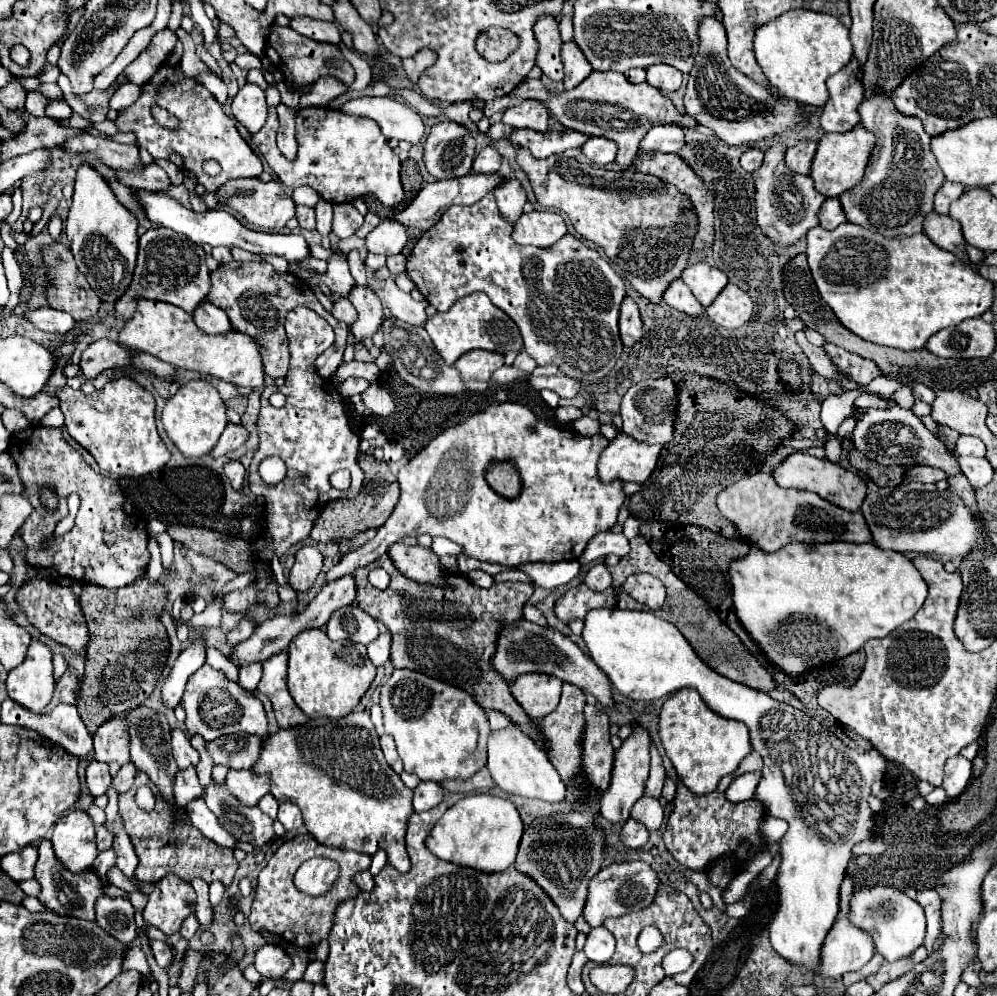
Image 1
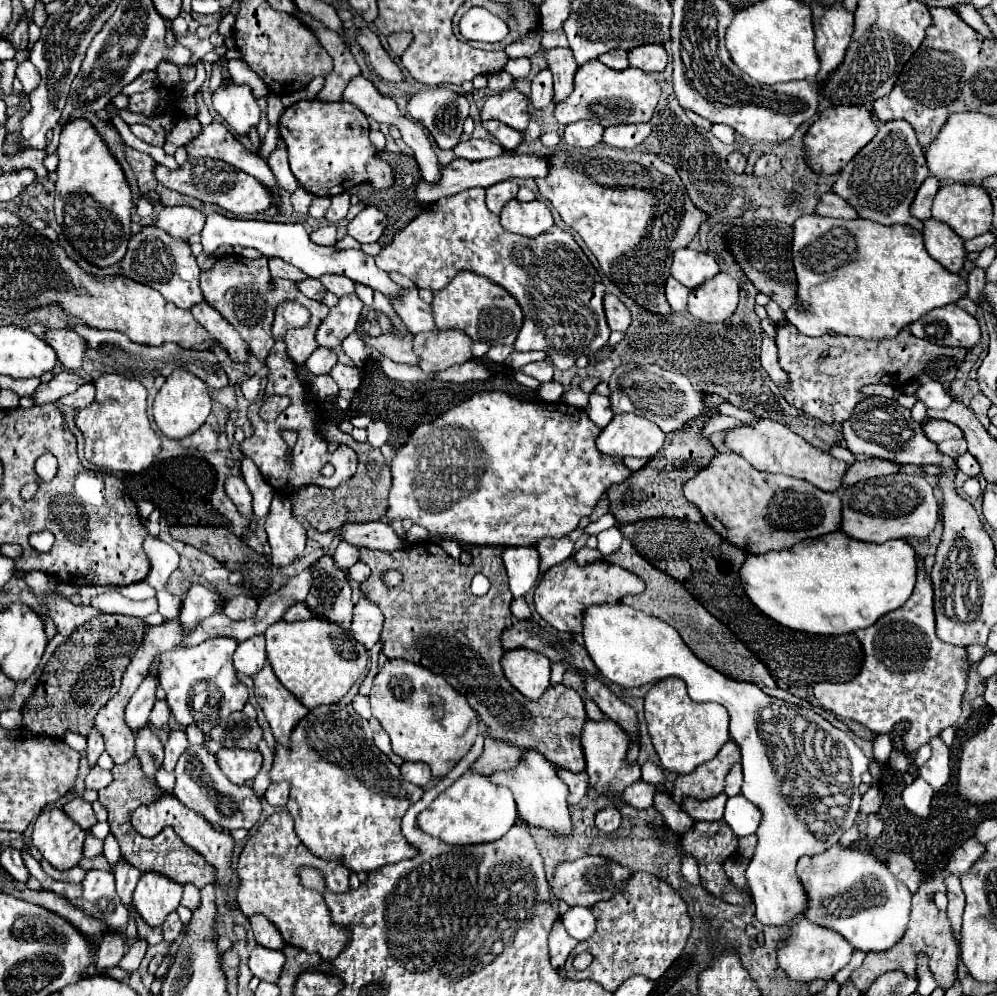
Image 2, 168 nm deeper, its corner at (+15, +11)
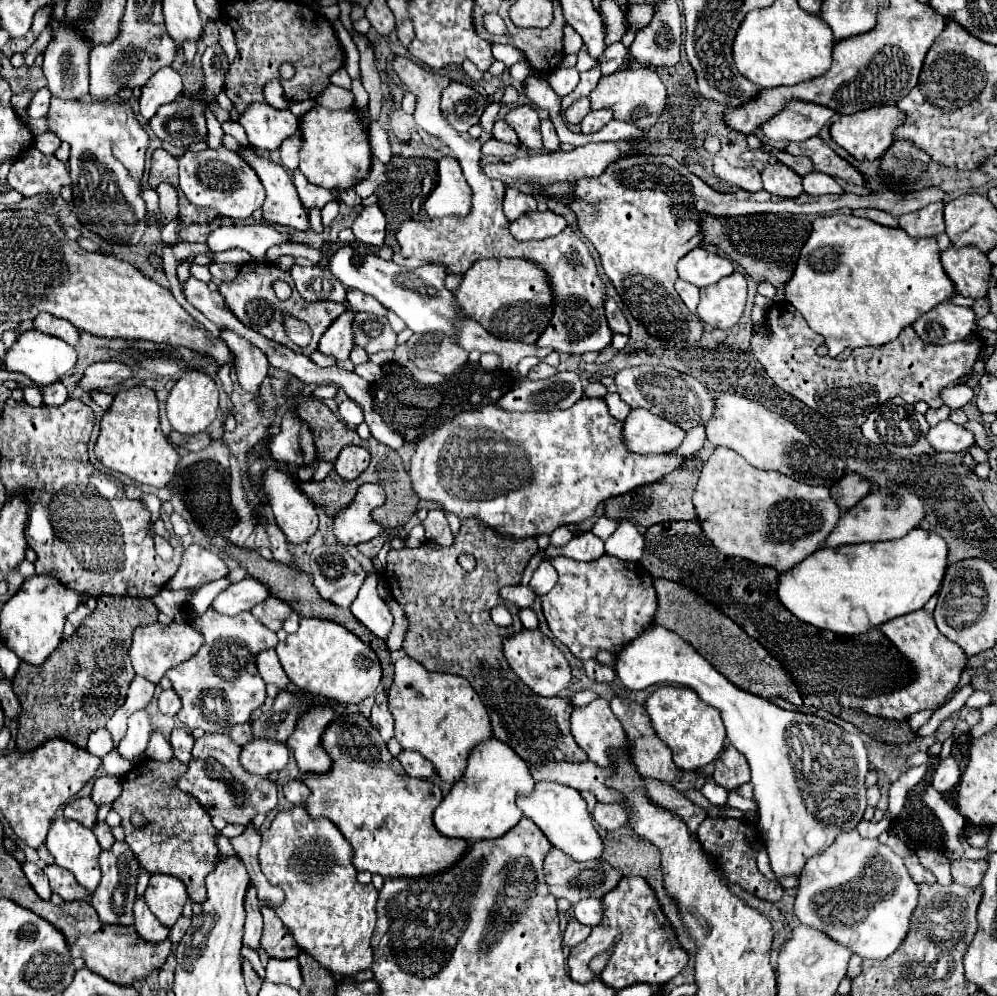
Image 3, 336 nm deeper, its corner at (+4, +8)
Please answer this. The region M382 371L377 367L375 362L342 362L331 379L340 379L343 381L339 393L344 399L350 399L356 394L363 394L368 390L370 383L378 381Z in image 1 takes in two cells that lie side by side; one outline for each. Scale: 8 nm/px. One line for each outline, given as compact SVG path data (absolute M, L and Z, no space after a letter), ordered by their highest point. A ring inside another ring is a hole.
M352 360L351 362L342 362L331 379L340 379L345 381L346 378L357 377L373 383L378 381L382 371L377 367L375 362L359 362Z
M350 377L343 381L341 389L338 389L339 393L344 397L344 399L350 399L351 396L356 394L363 394L368 390L370 382L364 380L363 378Z

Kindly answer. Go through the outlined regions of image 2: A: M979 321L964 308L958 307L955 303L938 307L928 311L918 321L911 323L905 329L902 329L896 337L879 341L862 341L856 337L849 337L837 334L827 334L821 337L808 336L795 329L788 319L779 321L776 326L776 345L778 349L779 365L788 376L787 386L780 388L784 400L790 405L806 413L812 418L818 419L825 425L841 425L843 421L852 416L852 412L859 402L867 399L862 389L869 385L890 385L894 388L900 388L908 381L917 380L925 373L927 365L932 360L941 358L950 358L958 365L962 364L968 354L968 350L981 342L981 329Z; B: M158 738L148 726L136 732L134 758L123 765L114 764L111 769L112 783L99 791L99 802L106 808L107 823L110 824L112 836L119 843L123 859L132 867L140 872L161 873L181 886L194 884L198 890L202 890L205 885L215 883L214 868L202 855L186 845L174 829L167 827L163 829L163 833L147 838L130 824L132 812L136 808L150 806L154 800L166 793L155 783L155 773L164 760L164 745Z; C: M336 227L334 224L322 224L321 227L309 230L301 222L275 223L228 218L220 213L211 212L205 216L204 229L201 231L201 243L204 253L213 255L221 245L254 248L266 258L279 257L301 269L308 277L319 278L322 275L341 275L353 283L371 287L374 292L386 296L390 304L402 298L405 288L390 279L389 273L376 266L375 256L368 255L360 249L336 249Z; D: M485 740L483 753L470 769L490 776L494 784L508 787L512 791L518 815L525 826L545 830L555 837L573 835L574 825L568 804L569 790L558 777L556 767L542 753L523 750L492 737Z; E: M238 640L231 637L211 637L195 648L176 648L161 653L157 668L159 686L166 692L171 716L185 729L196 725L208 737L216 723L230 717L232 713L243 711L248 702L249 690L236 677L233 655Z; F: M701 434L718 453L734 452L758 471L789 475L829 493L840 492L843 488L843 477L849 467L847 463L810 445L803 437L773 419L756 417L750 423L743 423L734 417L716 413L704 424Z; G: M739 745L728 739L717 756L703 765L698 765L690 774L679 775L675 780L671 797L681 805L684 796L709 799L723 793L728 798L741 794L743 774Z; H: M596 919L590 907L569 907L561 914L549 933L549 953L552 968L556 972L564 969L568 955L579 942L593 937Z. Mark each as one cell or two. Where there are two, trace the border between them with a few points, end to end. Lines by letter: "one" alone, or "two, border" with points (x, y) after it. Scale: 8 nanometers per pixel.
A: two, border (909, 327), (909, 330), (916, 336), (927, 338), (940, 345), (959, 346), (967, 350)
B: two, border (135, 755), (140, 763), (142, 772), (154, 782)
C: two, border (310, 230), (308, 236), (313, 242), (333, 246)
D: two, border (525, 750), (519, 762), (513, 768), (495, 771), (491, 776)
E: one
F: two, border (744, 424), (730, 428), (723, 435), (723, 444), (731, 452)
G: two, border (738, 762), (725, 776), (723, 791)
H: two, border (559, 919), (565, 930), (579, 941)

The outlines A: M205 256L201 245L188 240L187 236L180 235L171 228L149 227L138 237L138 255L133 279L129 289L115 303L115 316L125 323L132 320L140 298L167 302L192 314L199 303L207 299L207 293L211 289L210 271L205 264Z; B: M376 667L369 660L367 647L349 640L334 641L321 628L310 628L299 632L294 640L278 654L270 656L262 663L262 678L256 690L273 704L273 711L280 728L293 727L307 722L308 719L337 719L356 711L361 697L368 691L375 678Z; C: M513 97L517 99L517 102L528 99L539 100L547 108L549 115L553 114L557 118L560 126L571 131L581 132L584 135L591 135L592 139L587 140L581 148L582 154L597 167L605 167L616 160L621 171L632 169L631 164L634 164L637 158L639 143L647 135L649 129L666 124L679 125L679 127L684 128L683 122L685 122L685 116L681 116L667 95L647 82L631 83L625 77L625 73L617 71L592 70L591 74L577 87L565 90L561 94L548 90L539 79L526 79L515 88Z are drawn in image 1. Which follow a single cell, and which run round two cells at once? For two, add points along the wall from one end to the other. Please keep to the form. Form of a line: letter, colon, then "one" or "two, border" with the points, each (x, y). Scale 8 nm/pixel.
A: one
B: two, border (288, 649), (287, 688), (294, 703), (308, 718)
C: two, border (592, 137), (601, 136), (610, 139), (617, 146), (616, 159)

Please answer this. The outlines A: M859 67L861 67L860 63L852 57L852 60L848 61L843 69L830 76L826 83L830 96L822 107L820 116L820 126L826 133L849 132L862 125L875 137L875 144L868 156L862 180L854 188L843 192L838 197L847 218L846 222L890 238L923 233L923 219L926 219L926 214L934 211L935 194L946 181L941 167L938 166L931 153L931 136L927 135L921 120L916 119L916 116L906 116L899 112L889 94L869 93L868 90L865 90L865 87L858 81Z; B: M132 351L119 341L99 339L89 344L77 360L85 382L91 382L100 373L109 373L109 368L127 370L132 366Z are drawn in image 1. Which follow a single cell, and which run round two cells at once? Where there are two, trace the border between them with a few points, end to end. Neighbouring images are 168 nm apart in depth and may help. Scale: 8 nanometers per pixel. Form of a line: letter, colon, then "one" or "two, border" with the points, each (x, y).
A: two, border (865, 90), (856, 108), (860, 124)
B: one

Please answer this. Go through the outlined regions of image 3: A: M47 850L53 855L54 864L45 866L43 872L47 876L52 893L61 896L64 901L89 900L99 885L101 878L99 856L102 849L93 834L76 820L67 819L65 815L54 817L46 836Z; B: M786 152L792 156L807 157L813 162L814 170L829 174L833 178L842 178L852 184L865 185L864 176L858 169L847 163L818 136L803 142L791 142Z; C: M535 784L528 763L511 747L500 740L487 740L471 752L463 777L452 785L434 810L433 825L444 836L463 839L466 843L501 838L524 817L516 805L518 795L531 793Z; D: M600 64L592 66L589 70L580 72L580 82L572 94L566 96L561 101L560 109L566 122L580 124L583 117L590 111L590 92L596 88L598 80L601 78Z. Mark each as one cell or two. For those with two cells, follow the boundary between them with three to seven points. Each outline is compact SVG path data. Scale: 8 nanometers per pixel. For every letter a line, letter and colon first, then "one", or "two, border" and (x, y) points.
A: two, border (54, 864), (56, 863), (66, 869), (89, 893)
B: one
C: one
D: two, border (587, 97), (583, 95), (576, 98), (563, 112)

